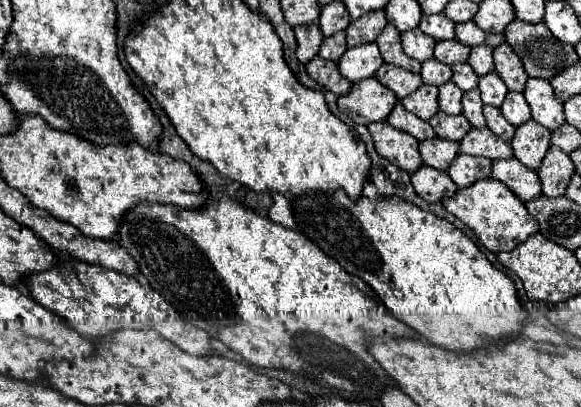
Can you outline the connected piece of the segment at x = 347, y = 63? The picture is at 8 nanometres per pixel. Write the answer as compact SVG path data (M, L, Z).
M363 44L349 48L345 56L339 60L339 72L349 80L349 82L359 82L365 78L371 78L377 68L383 64L383 58L379 54L377 44Z

